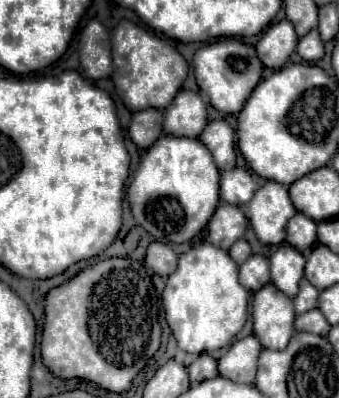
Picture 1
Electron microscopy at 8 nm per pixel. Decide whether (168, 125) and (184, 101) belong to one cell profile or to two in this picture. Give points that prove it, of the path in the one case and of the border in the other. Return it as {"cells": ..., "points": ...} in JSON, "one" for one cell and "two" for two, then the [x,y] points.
{"cells":"one","points":[[176,112]]}

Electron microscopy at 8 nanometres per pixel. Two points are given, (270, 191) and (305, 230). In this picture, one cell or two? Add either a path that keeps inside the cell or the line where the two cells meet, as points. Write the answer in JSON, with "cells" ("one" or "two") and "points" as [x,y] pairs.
{"cells":"two","points":[[285,242],[286,227],[288,221],[290,221],[291,218],[294,218],[295,214],[298,211]]}

